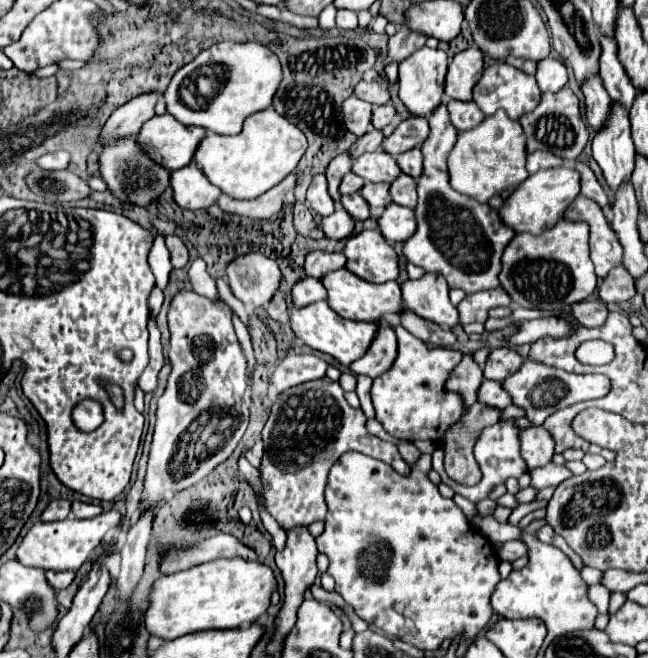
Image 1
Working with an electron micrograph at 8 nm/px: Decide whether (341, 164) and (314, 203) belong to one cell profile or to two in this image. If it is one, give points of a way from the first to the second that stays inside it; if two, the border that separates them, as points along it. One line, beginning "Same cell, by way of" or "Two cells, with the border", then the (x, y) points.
Two cells, with the border (325, 174), (328, 181), (328, 192), (329, 195), (331, 195), (331, 197), (333, 198), (334, 206), (336, 207), (336, 209)

